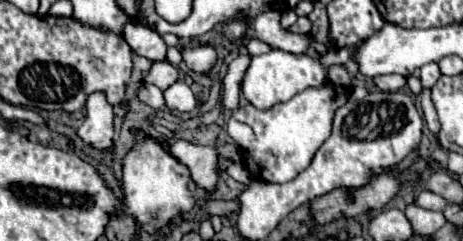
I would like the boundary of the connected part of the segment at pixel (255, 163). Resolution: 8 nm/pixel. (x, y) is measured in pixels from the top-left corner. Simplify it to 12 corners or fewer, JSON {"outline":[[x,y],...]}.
{"outline":[[328,82],[258,110],[228,134],[248,170],[294,180],[330,136],[346,90]]}

